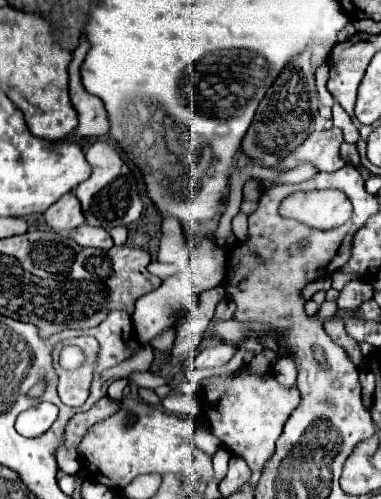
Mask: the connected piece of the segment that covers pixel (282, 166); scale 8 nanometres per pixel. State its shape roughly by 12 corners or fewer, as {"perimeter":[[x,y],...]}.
{"perimeter":[[316,129],[274,169],[312,163],[316,171],[346,165],[338,147],[342,131]]}

